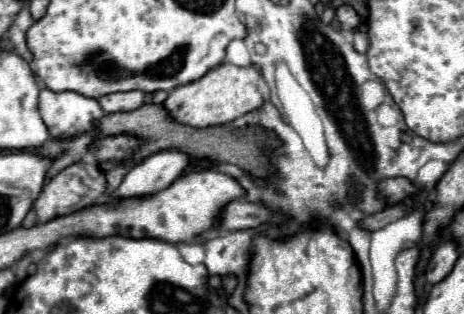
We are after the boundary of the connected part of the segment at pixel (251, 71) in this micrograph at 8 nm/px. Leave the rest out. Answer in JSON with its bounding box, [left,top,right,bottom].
[163,63,263,127]

